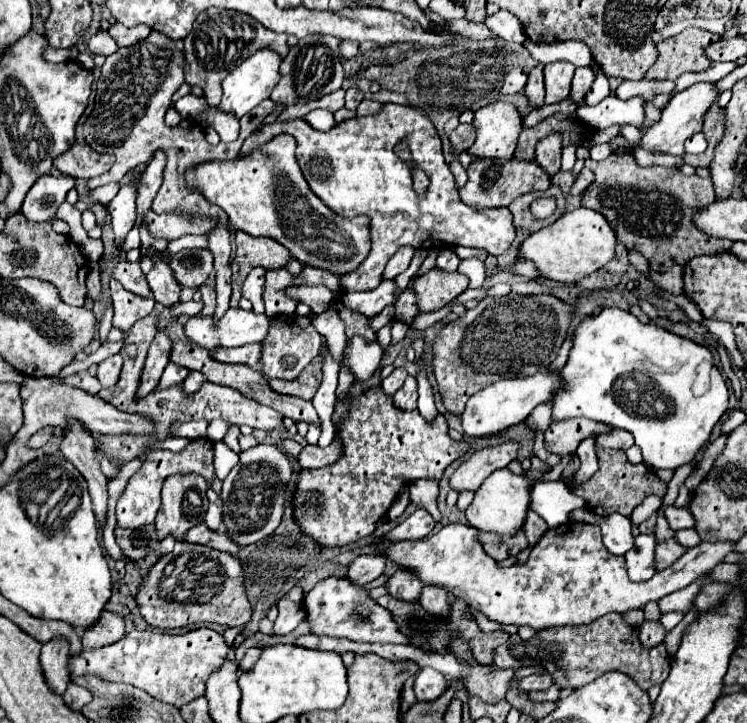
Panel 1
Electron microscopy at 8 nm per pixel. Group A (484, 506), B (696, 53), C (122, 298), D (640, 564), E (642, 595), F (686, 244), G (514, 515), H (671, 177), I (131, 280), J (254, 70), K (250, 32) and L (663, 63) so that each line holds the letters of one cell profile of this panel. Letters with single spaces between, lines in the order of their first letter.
A G
B L
C
D
E
F H
I
J
K

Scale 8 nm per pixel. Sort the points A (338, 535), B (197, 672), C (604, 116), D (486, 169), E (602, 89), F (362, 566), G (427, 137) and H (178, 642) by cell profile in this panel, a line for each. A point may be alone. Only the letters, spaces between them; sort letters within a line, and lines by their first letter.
A
B H
C
D
E
F
G

